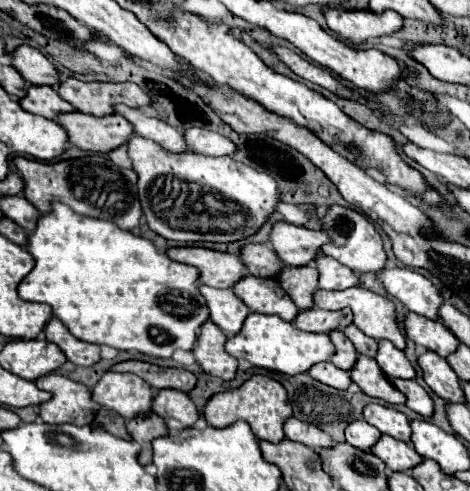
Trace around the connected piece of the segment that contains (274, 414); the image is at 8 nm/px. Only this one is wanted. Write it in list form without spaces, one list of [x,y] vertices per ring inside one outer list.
[[[256,374],[248,382],[244,382],[240,388],[212,396],[206,404],[204,416],[212,428],[228,428],[234,422],[244,420],[250,424],[250,428],[258,440],[266,440],[266,442],[276,444],[286,438],[284,422],[288,418],[292,418],[292,404],[290,404],[288,394],[280,382],[276,382],[268,376],[262,376],[262,374]]]

